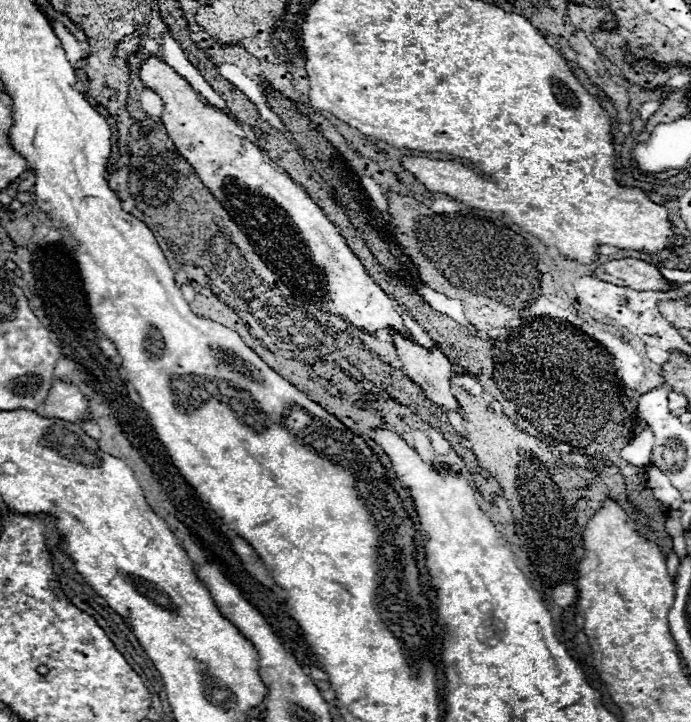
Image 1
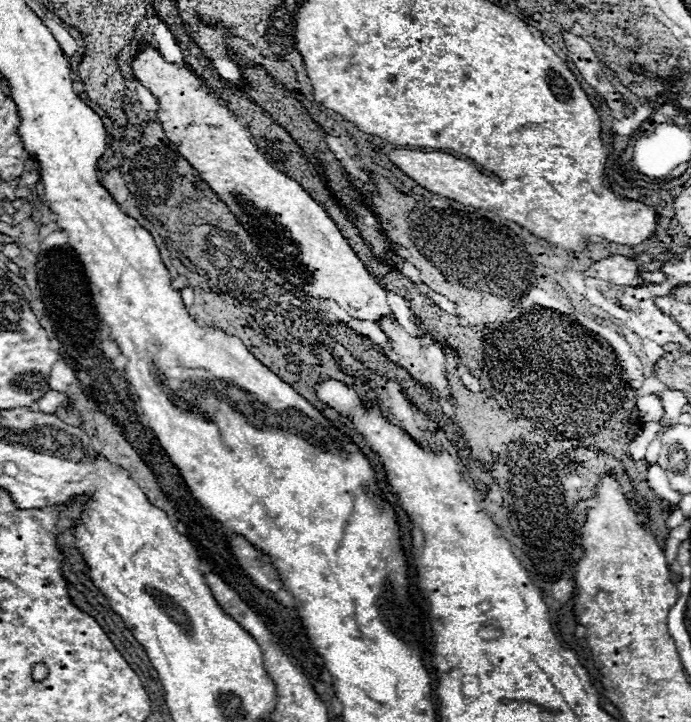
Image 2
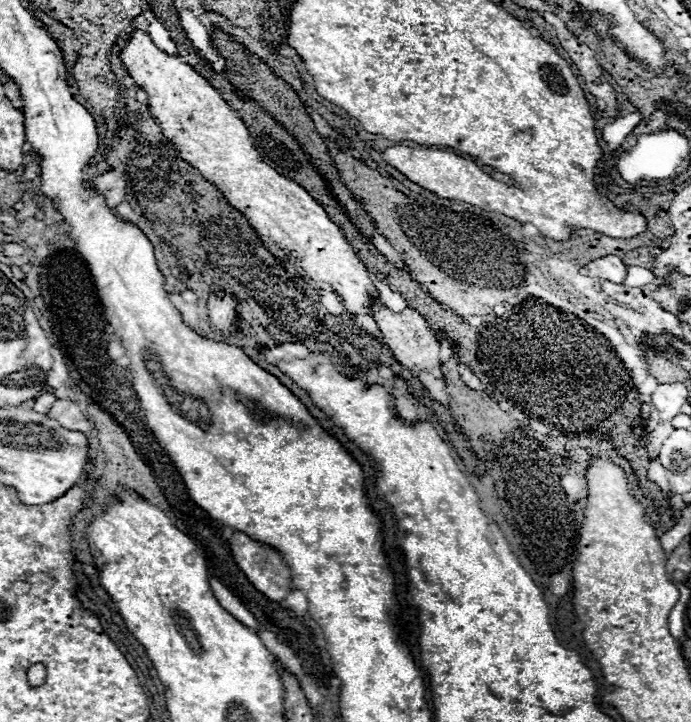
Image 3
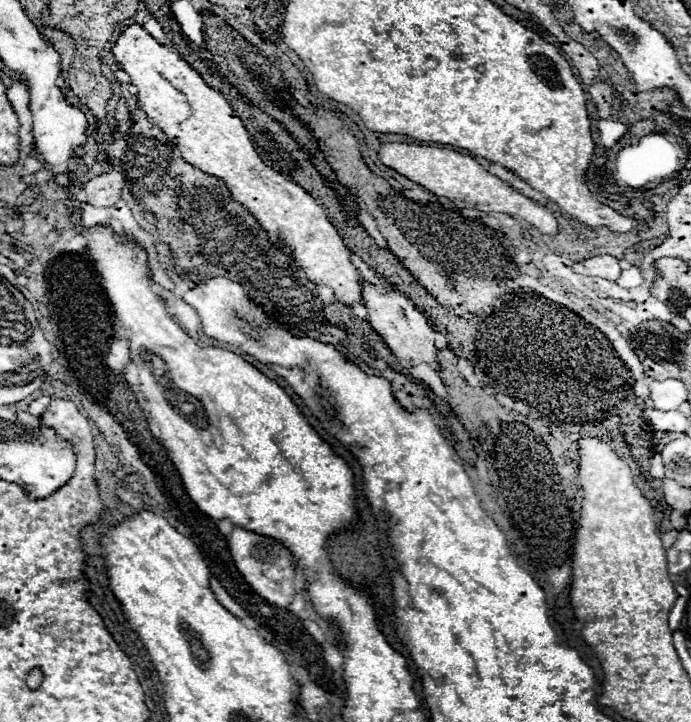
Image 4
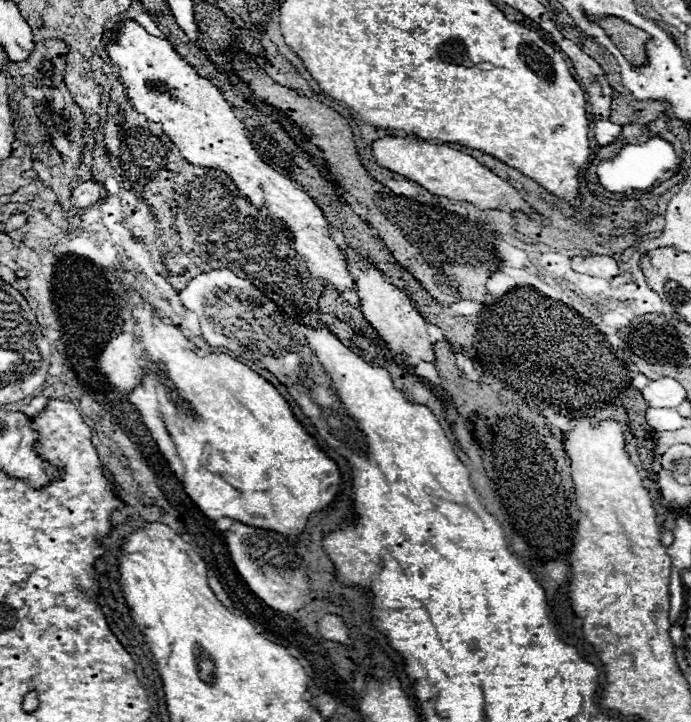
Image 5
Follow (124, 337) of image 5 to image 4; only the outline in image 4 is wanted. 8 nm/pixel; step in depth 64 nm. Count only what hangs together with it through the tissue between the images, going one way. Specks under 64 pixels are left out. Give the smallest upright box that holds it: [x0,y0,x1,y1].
[106,340,130,374]

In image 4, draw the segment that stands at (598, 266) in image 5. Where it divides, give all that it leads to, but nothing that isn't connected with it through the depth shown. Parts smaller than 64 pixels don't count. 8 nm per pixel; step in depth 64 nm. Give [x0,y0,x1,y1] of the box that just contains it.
[574,254,622,280]

